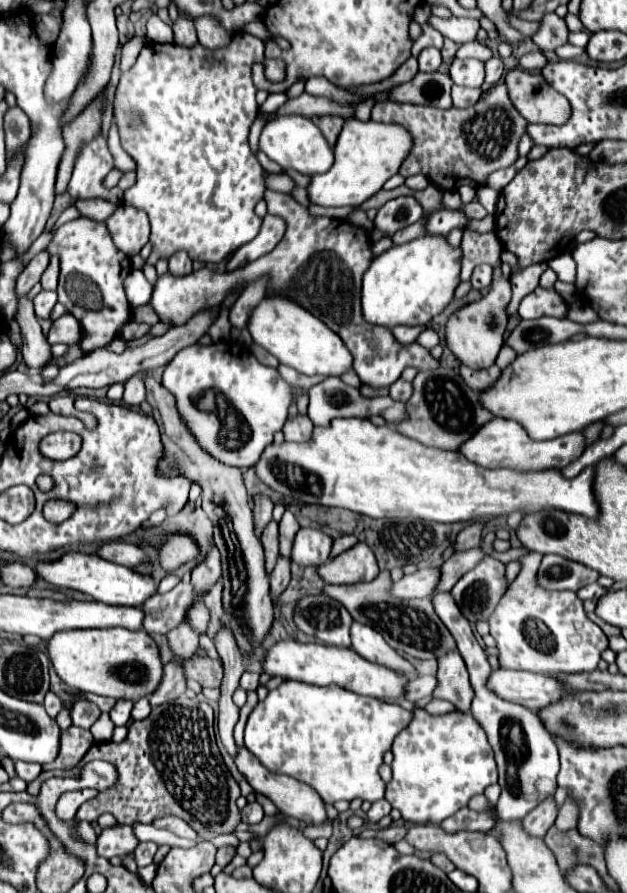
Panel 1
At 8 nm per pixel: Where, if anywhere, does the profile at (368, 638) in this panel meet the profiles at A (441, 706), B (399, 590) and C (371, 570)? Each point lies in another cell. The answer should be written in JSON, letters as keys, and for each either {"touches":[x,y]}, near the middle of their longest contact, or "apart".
{"A":"apart","B":"apart","C":"apart"}

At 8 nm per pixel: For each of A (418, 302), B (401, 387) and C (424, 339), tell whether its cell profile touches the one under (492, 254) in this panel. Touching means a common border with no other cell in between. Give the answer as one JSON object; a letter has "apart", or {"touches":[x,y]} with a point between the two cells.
{"A":{"touches":[460,263]},"B":"apart","C":"apart"}

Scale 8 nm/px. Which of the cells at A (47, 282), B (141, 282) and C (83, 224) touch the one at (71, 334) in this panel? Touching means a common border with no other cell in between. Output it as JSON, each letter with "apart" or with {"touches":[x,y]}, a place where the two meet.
{"A":"apart","B":"apart","C":{"touches":[78,324]}}

